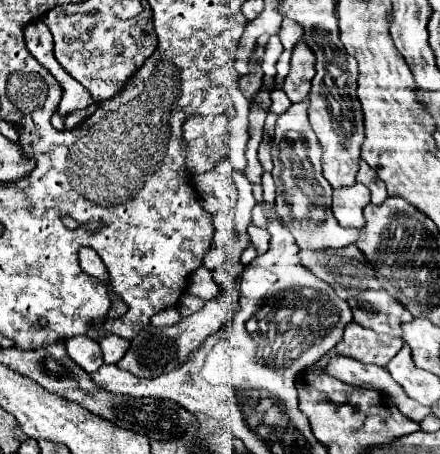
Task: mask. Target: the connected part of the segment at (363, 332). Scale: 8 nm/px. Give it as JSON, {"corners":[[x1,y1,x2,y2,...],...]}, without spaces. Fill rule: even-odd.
{"corners":[[351,323,343,331,343,339,339,341,339,345,335,345,335,351,343,357,351,357,367,365,373,363,373,365,385,367,401,347,403,347,403,341,399,337,379,335,371,329]]}

